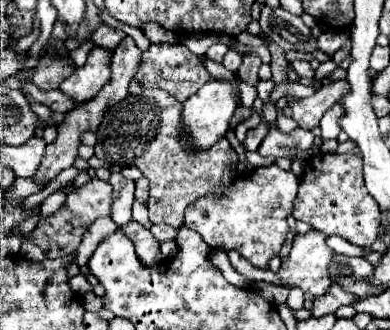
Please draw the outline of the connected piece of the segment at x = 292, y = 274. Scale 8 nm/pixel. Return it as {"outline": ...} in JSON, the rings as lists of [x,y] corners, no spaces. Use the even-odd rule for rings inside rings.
{"outline":[[[309,230],[307,234],[297,234],[287,260],[277,270],[279,282],[285,288],[301,288],[319,296],[333,284],[327,276],[331,256],[333,250],[327,246],[323,232]]]}

